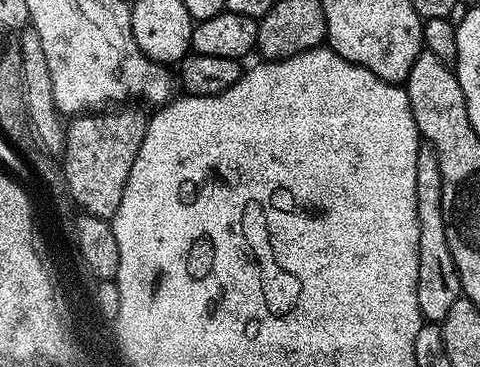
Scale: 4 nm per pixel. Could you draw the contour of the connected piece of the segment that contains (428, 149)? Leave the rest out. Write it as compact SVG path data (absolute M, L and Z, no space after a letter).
M421 142L418 161L414 165L414 197L418 201L418 309L429 324L444 322L446 313L454 306L454 301L462 297L458 269L454 257L450 257L450 244L446 241L446 221L442 221L442 169L438 163L438 149L430 142Z

